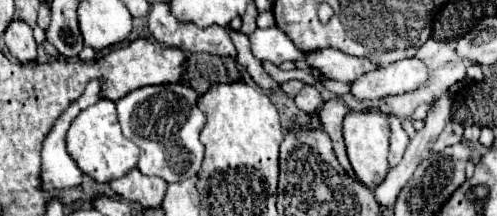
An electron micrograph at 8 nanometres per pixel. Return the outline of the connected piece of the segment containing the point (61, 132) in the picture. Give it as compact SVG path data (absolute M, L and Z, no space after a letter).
M92 79L88 85L86 85L86 89L84 89L84 93L82 93L82 97L80 99L76 99L62 115L60 115L60 119L56 121L56 125L52 127L52 131L48 133L48 137L46 137L46 141L44 141L44 147L42 147L42 187L44 189L66 189L66 187L76 187L76 185L80 185L82 183L82 171L78 169L78 165L74 163L74 159L68 155L68 151L66 151L66 133L68 133L68 129L70 129L70 123L78 117L78 113L80 111L84 111L86 107L90 107L90 105L94 105L94 103L98 103L100 101L100 93L102 93L102 79Z

